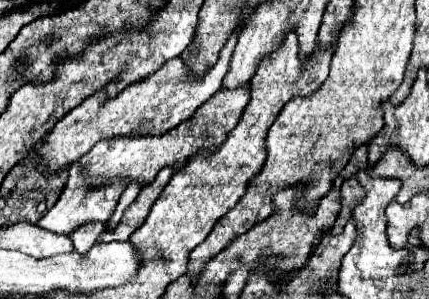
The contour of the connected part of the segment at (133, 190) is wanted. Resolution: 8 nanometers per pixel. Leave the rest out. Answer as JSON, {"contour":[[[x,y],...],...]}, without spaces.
{"contour":[[[132,182],[126,190],[124,190],[124,194],[120,196],[120,200],[118,200],[118,206],[116,206],[116,210],[114,210],[114,214],[112,214],[112,218],[110,218],[110,222],[106,224],[108,228],[114,228],[120,220],[122,220],[122,214],[124,214],[124,210],[136,200],[136,196],[140,194],[140,190],[142,190],[144,186],[140,184],[140,182]]]}

